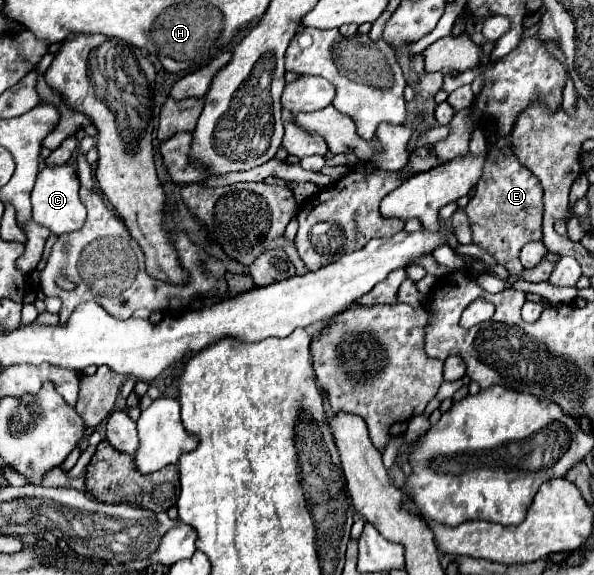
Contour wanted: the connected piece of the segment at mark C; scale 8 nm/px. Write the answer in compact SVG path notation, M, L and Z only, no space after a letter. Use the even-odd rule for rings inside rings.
M61 165L61 167L45 167L37 175L37 183L31 193L33 203L33 221L51 229L55 235L79 231L87 219L87 209L79 199L79 179L73 167Z

